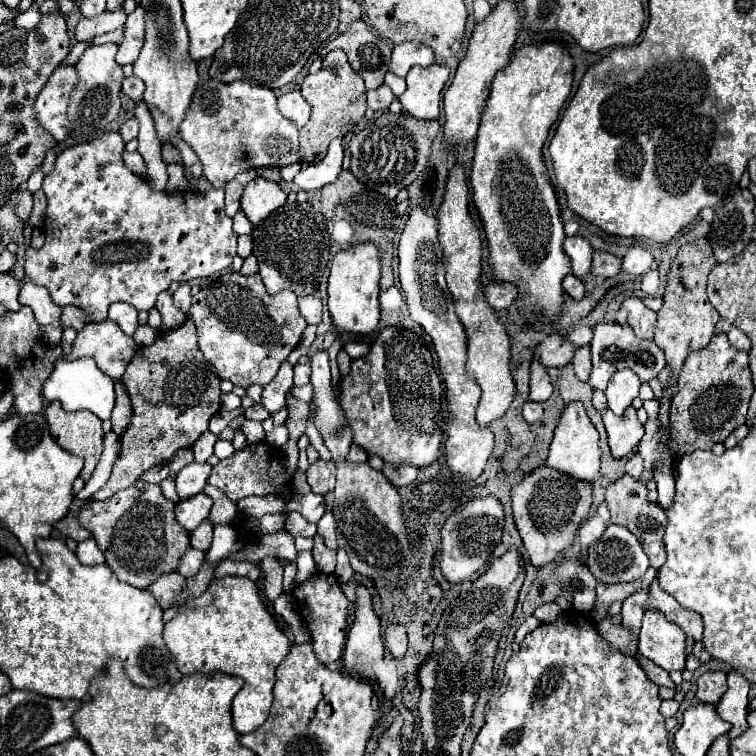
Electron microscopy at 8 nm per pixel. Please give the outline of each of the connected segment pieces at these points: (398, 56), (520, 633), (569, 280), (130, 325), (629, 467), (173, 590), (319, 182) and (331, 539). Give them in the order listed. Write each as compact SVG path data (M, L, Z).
M417 42L397 44L392 50L389 70L398 76L405 77L411 66L431 66L435 62L433 50Z
M529 616L529 618L519 626L519 630L517 630L517 634L515 634L515 640L517 640L517 642L523 642L525 636L527 636L529 632L533 632L539 624L541 624L541 622L539 622L535 616Z
M569 274L565 280L563 280L563 288L565 288L565 294L571 296L573 300L581 300L585 296L585 286L579 278L575 278L573 274Z
M125 302L111 304L111 306L109 306L109 318L111 318L117 326L121 326L121 330L123 330L125 334L129 334L129 336L133 336L135 328L139 326L139 322L137 322L137 310L135 310L133 306L125 304Z
M639 454L631 456L631 458L627 460L627 464L625 464L625 472L627 472L629 476L633 476L633 478L639 478L641 472L643 472L643 458L641 458Z
M169 572L169 574L159 576L159 578L149 586L149 590L151 590L153 596L157 596L159 606L161 606L163 610L167 610L167 608L171 606L173 598L175 598L175 594L177 594L179 590L183 590L183 586L185 586L185 578L183 578L179 572Z
M341 138L333 140L329 144L329 152L323 158L321 164L315 166L307 166L305 170L301 170L295 176L295 184L301 186L305 192L315 192L321 190L327 184L333 184L341 172L341 162L343 162L343 146L341 146Z
M327 512L317 524L317 534L323 538L325 546L332 550L338 550L336 530L336 519L331 512Z

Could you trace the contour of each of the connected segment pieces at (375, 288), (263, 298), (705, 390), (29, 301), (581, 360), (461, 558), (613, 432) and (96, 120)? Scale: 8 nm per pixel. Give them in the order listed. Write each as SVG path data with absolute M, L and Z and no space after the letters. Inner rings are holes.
M373 242L355 244L335 254L329 276L329 312L337 334L365 338L379 326L379 250Z
M237 272L225 274L217 286L193 296L187 316L195 322L199 348L213 362L217 376L241 388L269 384L291 350L301 342L303 330L307 328L297 308L297 296L291 290L269 296L259 274L249 278Z
M715 334L703 350L687 356L683 364L677 394L671 400L673 448L679 454L687 454L695 450L711 450L715 444L723 442L737 430L737 426L745 424L753 392L755 386L747 352L733 348L725 334Z
M23 280L21 284L21 292L19 292L19 302L23 306L31 306L35 320L41 326L59 326L59 316L61 316L61 306L57 306L51 296L49 290L45 290L43 286L37 286L29 280Z
M581 346L575 350L573 354L573 360L571 360L573 368L575 368L575 374L581 382L587 382L589 380L589 374L591 374L591 354L589 354L589 346Z
M493 496L475 498L467 504L463 504L455 514L447 518L447 522L441 528L441 540L443 540L443 554L441 554L441 572L451 584L459 584L469 580L475 572L483 570L487 566L489 556L501 544L503 526L505 526L505 512L501 502Z
M629 406L621 416L615 416L611 410L605 410L603 420L613 458L625 458L627 454L631 454L643 438L643 426L637 420L635 408Z
M103 44L103 46L89 46L83 56L77 60L77 86L69 100L69 136L71 144L89 142L89 138L97 138L109 130L109 124L119 116L121 110L121 80L123 72L121 66L115 62L117 44Z

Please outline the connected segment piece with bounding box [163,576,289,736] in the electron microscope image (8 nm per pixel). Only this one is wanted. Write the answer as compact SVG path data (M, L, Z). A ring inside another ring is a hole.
M237 576L219 578L203 596L189 598L187 604L181 604L179 614L165 624L163 640L181 674L201 672L209 676L223 672L243 678L245 684L239 690L239 696L233 698L231 710L233 728L239 736L257 730L267 720L273 700L275 668L289 654L289 640L267 612L255 582ZM219 586L225 586L225 590L231 586L225 600L215 594Z

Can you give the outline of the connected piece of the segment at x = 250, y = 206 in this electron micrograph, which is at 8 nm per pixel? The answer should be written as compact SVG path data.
M255 178L245 186L245 192L241 198L241 210L251 220L251 224L257 226L273 210L285 204L285 200L287 200L287 194L279 188L279 184L263 178Z

